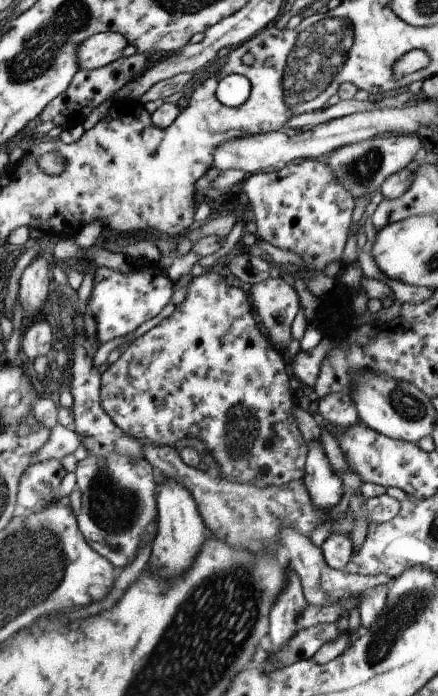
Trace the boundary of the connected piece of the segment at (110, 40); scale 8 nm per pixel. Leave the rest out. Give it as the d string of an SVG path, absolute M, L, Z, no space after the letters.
M99 33L88 38L79 49L79 68L98 69L122 57L123 50L129 46L127 39L119 33Z

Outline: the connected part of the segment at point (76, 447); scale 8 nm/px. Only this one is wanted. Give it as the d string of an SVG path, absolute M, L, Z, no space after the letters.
M57 424L50 429L50 438L46 440L44 446L32 456L31 465L44 462L50 459L62 459L68 454L82 454L82 440L69 427Z

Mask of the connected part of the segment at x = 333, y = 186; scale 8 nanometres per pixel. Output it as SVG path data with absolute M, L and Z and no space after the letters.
M322 159L295 161L281 170L248 175L243 182L242 188L256 219L253 225L256 236L302 257L304 266L298 267L298 277L302 281L306 283L316 273L330 277L327 267L332 262L344 263L341 257L348 240L355 201L335 180Z

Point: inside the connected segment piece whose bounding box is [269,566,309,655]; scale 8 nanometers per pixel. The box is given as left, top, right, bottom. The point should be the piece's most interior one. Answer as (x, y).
(283, 620)

